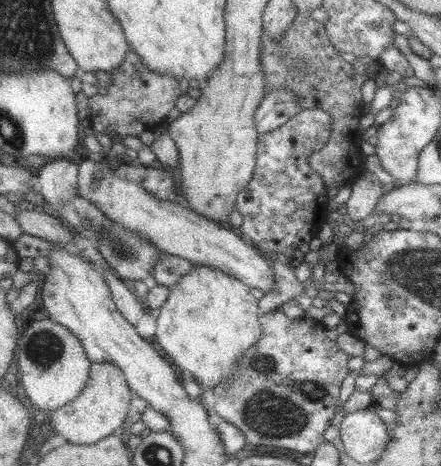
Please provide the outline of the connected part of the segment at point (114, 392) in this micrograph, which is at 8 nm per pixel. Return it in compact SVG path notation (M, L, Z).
M92 363L89 368L89 378L79 396L68 404L55 409L53 429L57 435L77 445L94 444L113 433L119 433L129 424L127 417L130 409L131 390L125 381L125 376L119 367L111 363Z

